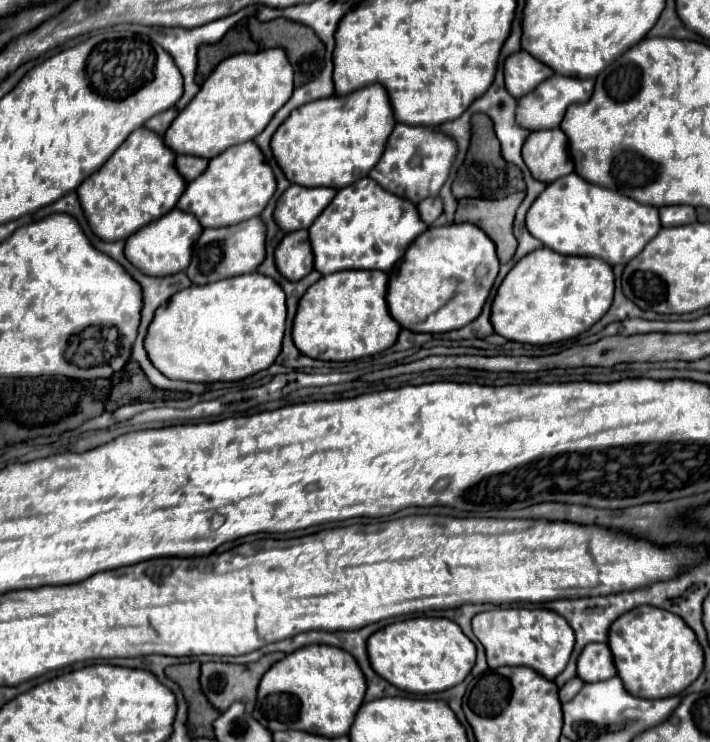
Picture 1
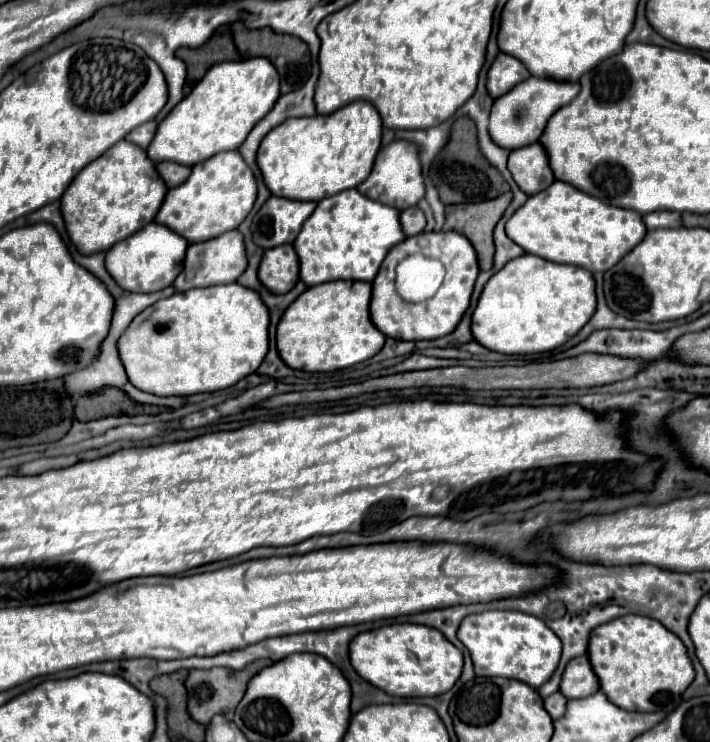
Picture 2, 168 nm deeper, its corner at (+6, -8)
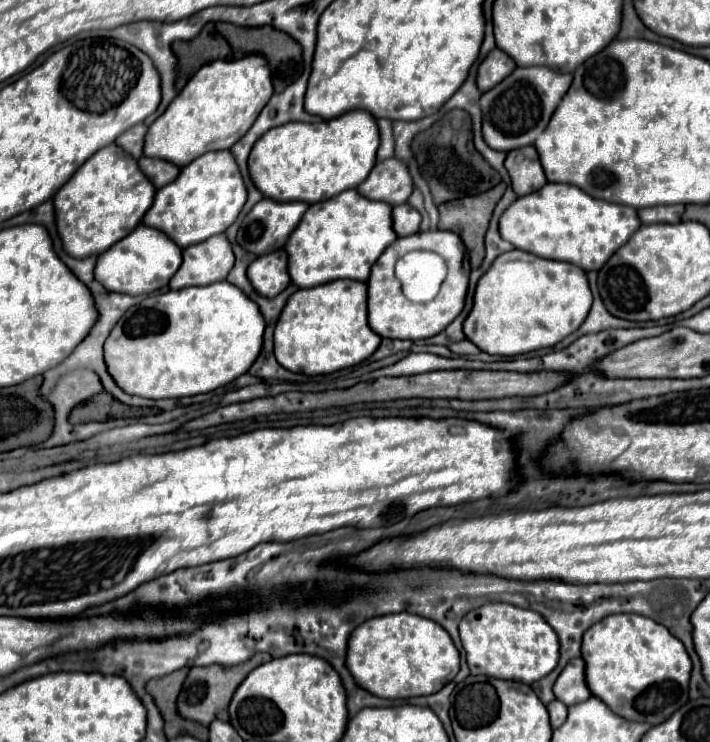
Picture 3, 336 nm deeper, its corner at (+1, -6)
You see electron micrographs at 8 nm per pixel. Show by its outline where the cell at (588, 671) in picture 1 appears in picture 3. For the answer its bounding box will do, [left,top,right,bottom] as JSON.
[554,658,592,706]

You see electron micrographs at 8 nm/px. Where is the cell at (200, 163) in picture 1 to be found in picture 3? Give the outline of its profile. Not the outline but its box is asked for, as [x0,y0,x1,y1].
[140,158,180,188]

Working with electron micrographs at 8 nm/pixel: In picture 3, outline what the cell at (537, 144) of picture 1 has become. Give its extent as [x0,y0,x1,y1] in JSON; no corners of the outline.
[506,146,546,196]

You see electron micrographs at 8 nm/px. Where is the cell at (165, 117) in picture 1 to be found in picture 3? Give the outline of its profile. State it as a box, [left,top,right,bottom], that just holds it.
[116,124,146,158]

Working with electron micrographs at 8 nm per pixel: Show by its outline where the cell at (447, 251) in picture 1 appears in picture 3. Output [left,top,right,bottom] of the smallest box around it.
[368,232,470,340]

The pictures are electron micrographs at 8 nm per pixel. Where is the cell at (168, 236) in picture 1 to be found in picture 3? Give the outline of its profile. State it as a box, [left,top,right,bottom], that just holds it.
[94,224,182,294]

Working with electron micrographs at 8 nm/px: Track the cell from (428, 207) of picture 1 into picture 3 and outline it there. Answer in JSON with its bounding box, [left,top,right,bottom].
[392,204,422,236]

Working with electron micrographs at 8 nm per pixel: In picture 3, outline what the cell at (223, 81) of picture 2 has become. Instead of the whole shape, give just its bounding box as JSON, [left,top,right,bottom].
[144,54,272,166]

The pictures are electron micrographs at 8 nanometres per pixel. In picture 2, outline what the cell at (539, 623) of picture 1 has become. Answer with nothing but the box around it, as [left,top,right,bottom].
[457,610,561,688]

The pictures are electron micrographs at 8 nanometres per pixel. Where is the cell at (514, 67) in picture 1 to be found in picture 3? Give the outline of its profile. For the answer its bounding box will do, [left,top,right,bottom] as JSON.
[478,48,516,92]

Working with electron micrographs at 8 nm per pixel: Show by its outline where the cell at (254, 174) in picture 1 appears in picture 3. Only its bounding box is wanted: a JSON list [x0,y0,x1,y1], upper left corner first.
[144,150,248,248]

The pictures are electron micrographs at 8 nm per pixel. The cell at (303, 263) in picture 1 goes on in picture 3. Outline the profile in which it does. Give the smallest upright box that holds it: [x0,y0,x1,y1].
[248,250,290,298]

